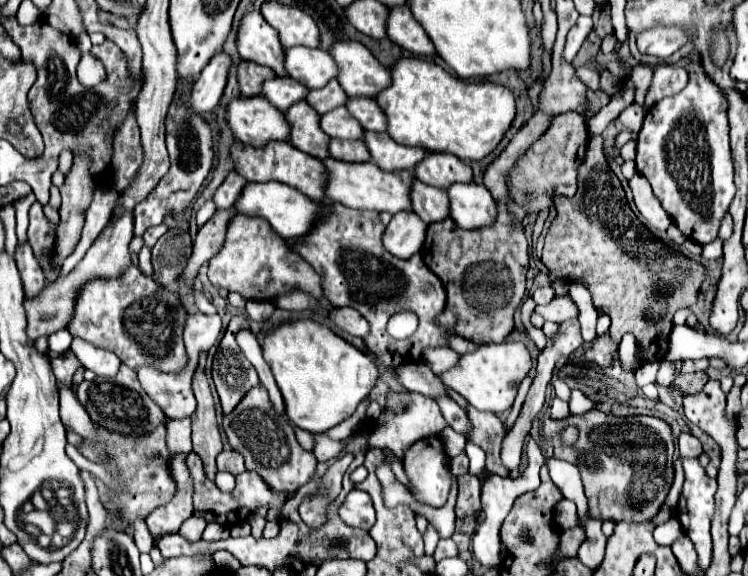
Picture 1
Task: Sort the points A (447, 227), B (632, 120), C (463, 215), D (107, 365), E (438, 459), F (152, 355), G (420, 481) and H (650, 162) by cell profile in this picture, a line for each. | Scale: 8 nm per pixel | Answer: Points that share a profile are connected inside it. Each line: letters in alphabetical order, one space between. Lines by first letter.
A
B
C
D
E G
F
H

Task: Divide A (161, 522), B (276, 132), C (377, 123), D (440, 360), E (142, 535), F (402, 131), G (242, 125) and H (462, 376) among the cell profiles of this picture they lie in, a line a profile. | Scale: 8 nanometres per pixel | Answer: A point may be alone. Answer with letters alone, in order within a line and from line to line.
A
B G
C
D
E
F
H

